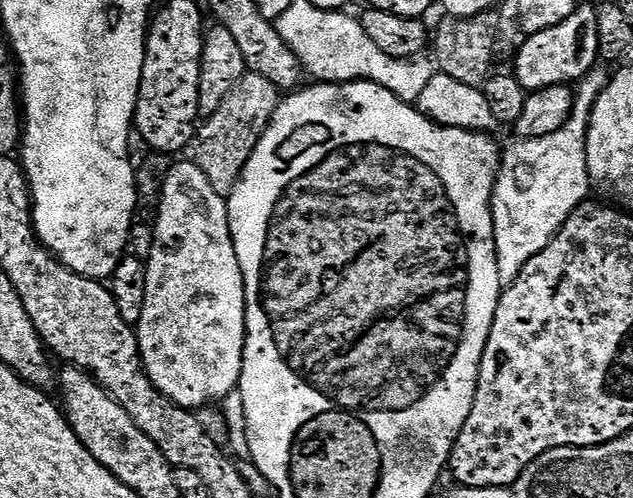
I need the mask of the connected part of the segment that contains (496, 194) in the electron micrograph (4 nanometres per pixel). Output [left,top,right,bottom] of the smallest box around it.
[491,70,608,283]

